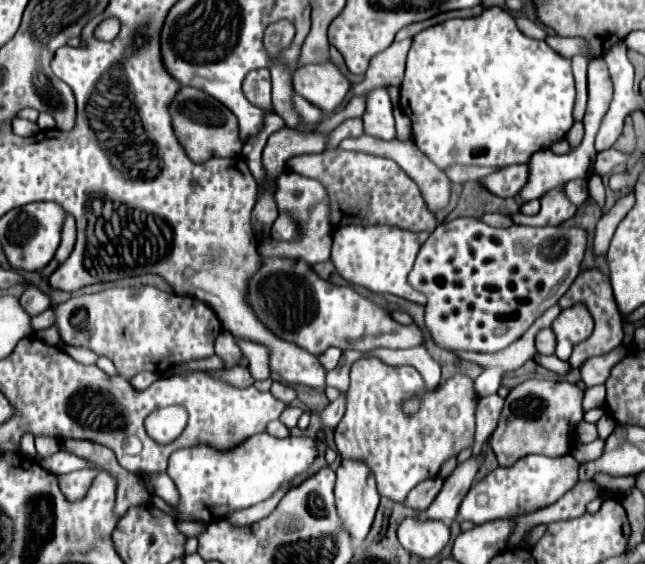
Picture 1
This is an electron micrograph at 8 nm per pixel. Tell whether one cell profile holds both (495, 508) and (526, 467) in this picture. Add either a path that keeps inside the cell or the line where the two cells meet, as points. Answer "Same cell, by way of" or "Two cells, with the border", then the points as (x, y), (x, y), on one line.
Same cell, by way of (517, 490)

